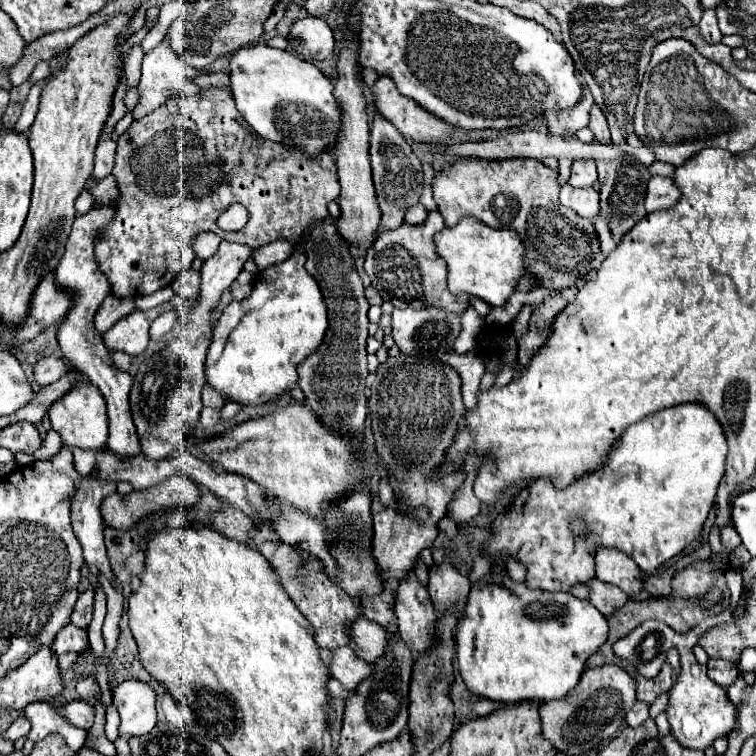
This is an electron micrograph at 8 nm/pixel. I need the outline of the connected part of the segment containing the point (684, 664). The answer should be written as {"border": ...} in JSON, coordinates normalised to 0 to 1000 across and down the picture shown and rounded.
{"border":[[[964,751],[959,757],[959,767],[962,767],[962,778],[967,783],[967,791],[964,791],[964,802],[946,812],[946,815],[935,815],[927,825],[922,825],[917,833],[906,836],[906,839],[898,839],[888,852],[898,860],[898,868],[901,868],[901,892],[896,897],[896,902],[890,905],[890,910],[885,913],[885,931],[882,931],[882,952],[888,958],[888,971],[893,974],[893,979],[906,987],[906,989],[925,989],[925,992],[933,992],[935,987],[943,984],[946,976],[951,974],[959,974],[970,966],[972,955],[975,955],[975,939],[970,931],[964,931],[964,923],[962,923],[962,915],[959,910],[948,907],[946,902],[940,902],[935,897],[935,886],[927,884],[919,873],[919,865],[917,865],[917,854],[922,852],[922,841],[930,839],[933,833],[938,833],[940,828],[946,825],[954,825],[954,823],[962,823],[967,820],[970,815],[970,807],[975,804],[975,796],[978,796],[978,788],[980,788],[980,780],[983,780],[983,765],[980,765],[980,754],[975,751]]]}

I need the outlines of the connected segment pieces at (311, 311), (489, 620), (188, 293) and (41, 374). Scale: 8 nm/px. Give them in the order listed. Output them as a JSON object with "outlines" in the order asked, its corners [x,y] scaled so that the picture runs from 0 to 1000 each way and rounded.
{"outlines":[[[[390,331],[377,347],[348,357],[324,397],[306,399],[292,413],[274,466],[271,500],[303,529],[324,537],[356,532],[390,513],[393,481],[425,455],[430,437],[433,407],[425,384],[403,357],[403,336]]],[[[642,765],[631,767],[620,783],[620,791],[618,791],[618,802],[615,802],[615,817],[607,820],[607,825],[602,828],[602,854],[604,854],[604,884],[607,884],[607,892],[615,902],[615,907],[631,918],[631,921],[639,921],[644,926],[652,926],[652,929],[665,929],[665,931],[684,931],[687,926],[716,926],[716,929],[724,929],[724,926],[737,926],[737,923],[745,923],[769,897],[769,889],[774,886],[774,876],[782,865],[787,865],[792,860],[792,854],[803,847],[803,820],[800,815],[784,802],[779,799],[776,794],[766,794],[761,788],[755,788],[753,783],[724,783],[724,780],[700,780],[700,775],[694,775],[694,770],[684,772],[684,770],[676,770],[673,767],[673,778],[665,775],[665,772],[657,772],[657,770],[647,770]]],[[[242,357],[229,373],[229,384],[237,386],[247,397],[261,397],[266,386],[266,362],[258,357]]],[[[60,471],[60,474],[52,474],[49,481],[44,484],[44,495],[46,495],[46,505],[52,511],[62,511],[62,508],[70,508],[73,503],[78,503],[81,497],[86,497],[91,492],[91,484],[81,476],[81,474],[73,474],[73,471]]]]}

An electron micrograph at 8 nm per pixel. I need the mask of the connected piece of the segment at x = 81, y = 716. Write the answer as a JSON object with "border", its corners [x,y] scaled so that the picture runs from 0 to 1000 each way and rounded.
{"border":[[[115,926],[91,929],[83,937],[83,942],[86,942],[86,947],[91,950],[94,958],[99,958],[102,963],[110,963],[110,966],[118,966],[123,960],[123,955],[126,955],[126,937]]]}

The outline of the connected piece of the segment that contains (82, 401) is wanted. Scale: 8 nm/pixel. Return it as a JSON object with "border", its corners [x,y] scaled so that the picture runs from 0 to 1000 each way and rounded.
{"border":[[[118,505],[118,511],[107,511],[107,516],[94,516],[81,526],[81,532],[73,532],[70,540],[65,540],[65,556],[67,566],[81,574],[81,582],[86,590],[104,590],[104,593],[134,593],[142,585],[142,537],[134,526],[134,519]]]}

